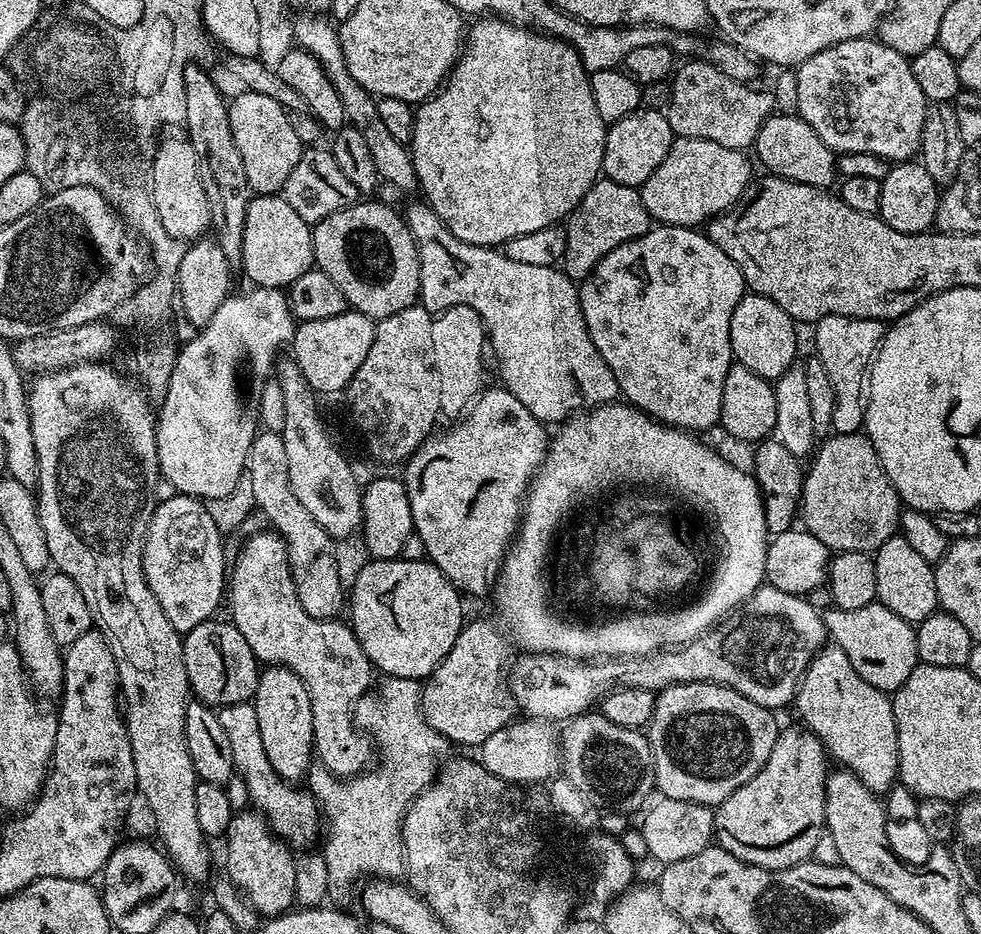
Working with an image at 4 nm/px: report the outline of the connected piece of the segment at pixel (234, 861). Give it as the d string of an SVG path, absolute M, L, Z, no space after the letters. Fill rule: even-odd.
M255 810L249 812L237 811L233 815L230 826L226 833L228 840L228 853L225 854L224 860L228 863L227 879L231 880L237 888L240 889L245 900L256 909L261 917L271 918L282 916L296 904L295 896L295 862L296 856L293 849L289 848L275 832L264 813Z

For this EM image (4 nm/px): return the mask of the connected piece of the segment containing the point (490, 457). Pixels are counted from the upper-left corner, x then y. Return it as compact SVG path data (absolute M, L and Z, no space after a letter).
M503 386L495 387L492 389L489 387L487 390L481 391L467 415L459 422L453 423L454 426L449 432L444 432L441 436L439 434L429 436L424 441L423 446L407 460L402 468L402 471L404 471L402 479L410 498L410 514L412 515L414 536L417 541L420 539L420 544L424 547L425 553L423 552L423 555L435 568L442 570L445 578L460 593L468 595L469 592L472 596L484 596L487 592L489 595L493 591L496 578L500 575L500 565L504 563L504 558L507 556L509 547L519 529L522 505L528 495L530 481L539 472L540 467L543 466L550 447L549 429L538 418L534 418L534 414L530 414L530 410L526 410L526 406L522 406L522 402L518 402L518 398L514 398L514 394L510 394L507 388Z

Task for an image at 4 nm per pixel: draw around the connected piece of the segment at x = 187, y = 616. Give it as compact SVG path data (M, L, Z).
M172 494L169 500L161 499L153 510L144 539L144 577L176 632L194 630L194 626L217 615L216 607L226 596L224 543L225 537L207 513L203 500Z

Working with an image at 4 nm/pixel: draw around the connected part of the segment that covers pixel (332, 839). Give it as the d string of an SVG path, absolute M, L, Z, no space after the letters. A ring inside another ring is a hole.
M390 676L381 681L380 689L378 684L375 691L365 694L354 709L354 723L357 729L367 734L370 740L372 735L373 742L380 747L380 765L373 772L365 770L357 775L341 778L326 765L316 762L306 777L307 791L316 799L326 821L328 841L322 847L322 853L329 870L328 890L333 901L346 899L352 884L359 885L365 878L396 882L405 875L402 838L404 814L408 810L408 805L436 779L442 761L449 755L447 754L450 749L449 741L438 730L432 729L424 716L424 709L421 708L421 681L397 676Z

